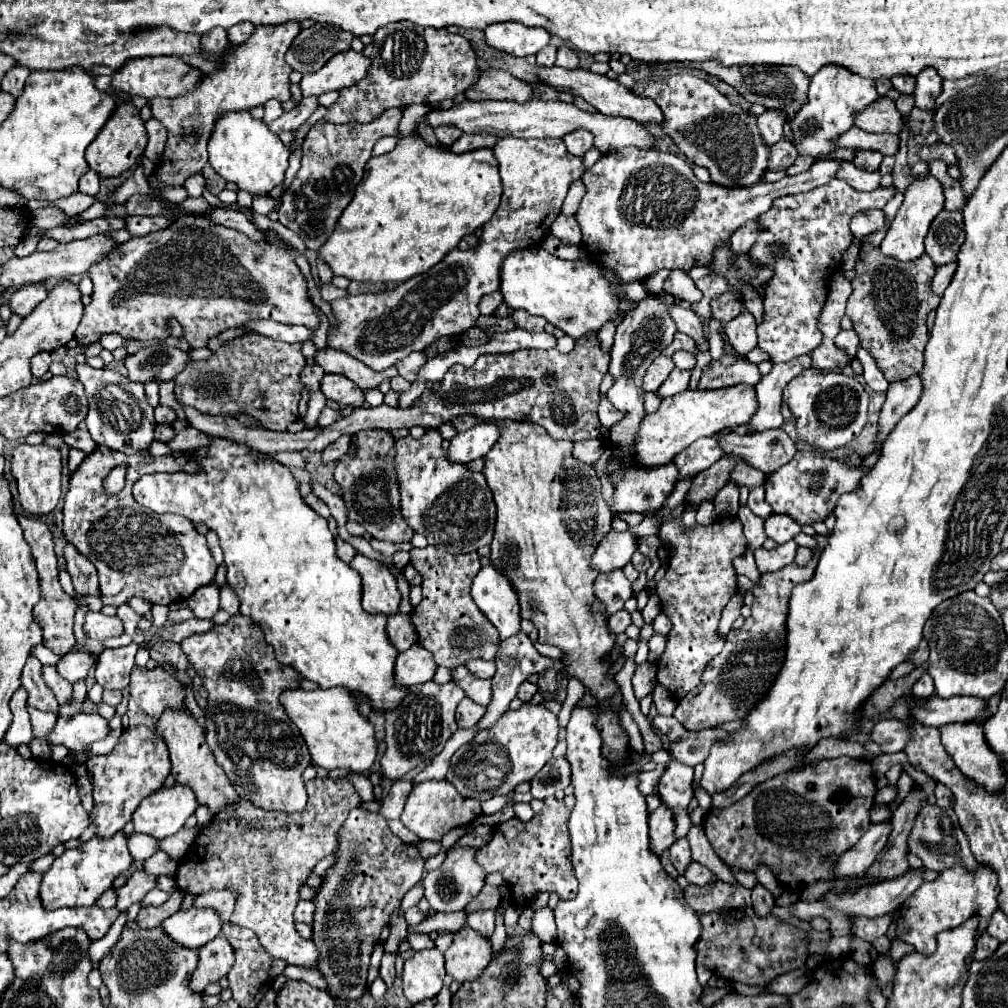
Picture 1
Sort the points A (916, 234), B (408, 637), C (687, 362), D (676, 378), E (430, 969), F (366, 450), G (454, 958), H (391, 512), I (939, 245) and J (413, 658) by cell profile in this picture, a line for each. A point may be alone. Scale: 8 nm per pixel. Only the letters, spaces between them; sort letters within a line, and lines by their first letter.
A
B
C
D
E
F H
G
I
J

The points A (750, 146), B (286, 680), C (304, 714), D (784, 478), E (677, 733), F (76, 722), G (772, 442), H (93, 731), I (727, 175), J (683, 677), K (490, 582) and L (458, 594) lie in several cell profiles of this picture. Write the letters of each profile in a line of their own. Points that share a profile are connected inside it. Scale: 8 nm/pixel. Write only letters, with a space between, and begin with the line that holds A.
A I
B
C
D
E
F H
G
J
K
L

